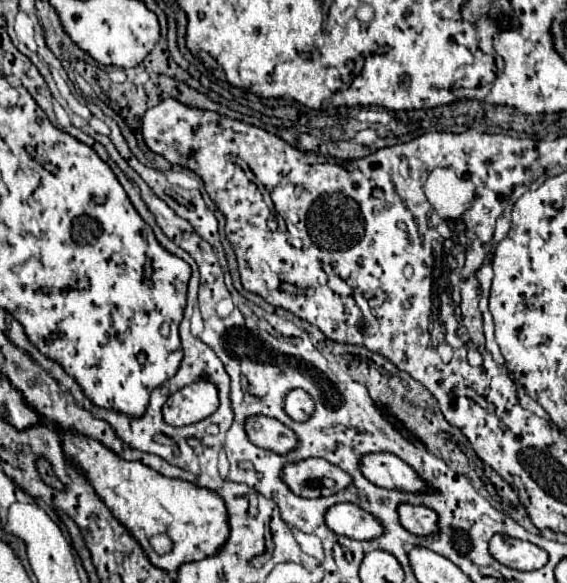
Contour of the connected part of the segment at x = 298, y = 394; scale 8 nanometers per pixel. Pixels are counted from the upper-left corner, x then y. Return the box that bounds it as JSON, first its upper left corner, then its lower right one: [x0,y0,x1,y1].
[285,389,315,421]

